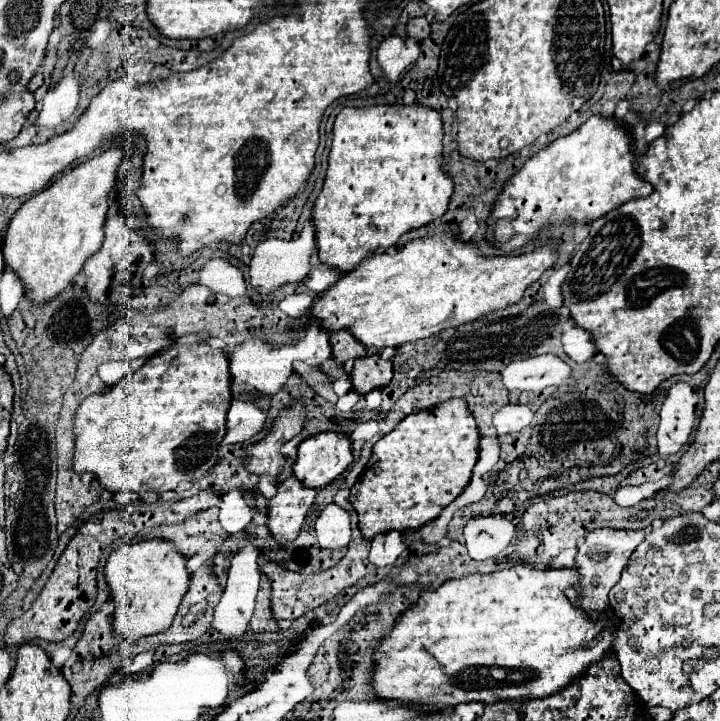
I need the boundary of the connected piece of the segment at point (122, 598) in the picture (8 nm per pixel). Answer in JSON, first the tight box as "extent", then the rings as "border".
{"extent":[104,537,190,641],"border":[[[158,537],[140,541],[140,543],[134,543],[134,545],[124,545],[124,547],[110,553],[110,557],[106,561],[104,575],[106,575],[106,581],[110,585],[112,599],[116,603],[114,631],[118,635],[122,635],[130,641],[136,641],[144,635],[154,635],[154,633],[160,633],[160,631],[170,627],[170,623],[172,623],[172,619],[178,611],[178,605],[180,605],[182,597],[186,595],[188,585],[190,585],[190,573],[186,569],[186,561],[188,561],[188,557],[184,557],[172,541],[158,539]]]}

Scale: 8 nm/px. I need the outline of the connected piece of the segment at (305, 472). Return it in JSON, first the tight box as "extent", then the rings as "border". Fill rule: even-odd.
{"extent":[294,431,352,489],"border":[[[324,431],[300,443],[294,477],[306,487],[320,489],[334,481],[352,463],[352,459],[352,441],[348,435]]]}

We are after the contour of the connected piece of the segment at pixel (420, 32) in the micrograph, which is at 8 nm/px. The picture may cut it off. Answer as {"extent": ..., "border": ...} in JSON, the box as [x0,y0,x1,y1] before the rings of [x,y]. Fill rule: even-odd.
{"extent":[406,17,430,41],"border":[[[414,17],[414,19],[410,19],[406,23],[406,31],[408,31],[408,35],[412,39],[422,41],[422,39],[426,39],[430,35],[430,23],[428,23],[426,17]]]}

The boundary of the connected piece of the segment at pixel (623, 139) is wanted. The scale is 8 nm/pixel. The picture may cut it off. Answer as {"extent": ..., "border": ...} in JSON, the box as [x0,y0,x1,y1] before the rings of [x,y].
{"extent":[488,115,654,251],"border":[[[594,115],[576,131],[552,141],[546,149],[530,157],[524,167],[508,181],[500,193],[488,221],[508,219],[514,227],[514,241],[506,251],[518,249],[550,223],[590,223],[608,211],[620,207],[628,199],[646,197],[654,189],[634,171],[632,135],[614,117]]]}

